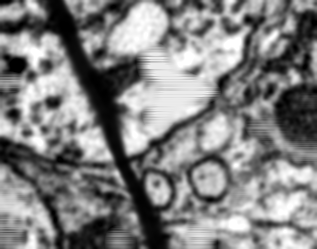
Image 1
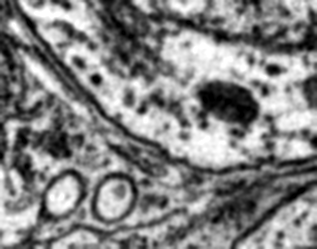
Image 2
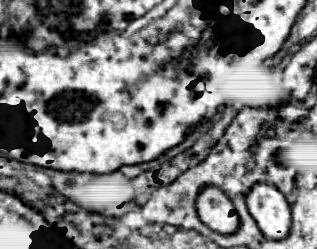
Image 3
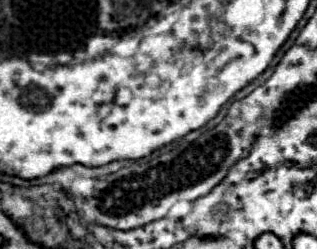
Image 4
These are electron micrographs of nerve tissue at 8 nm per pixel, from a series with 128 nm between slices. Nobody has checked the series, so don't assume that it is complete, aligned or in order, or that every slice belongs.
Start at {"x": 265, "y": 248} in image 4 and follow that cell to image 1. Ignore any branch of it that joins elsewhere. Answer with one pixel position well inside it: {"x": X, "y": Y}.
{"x": 157, "y": 191}

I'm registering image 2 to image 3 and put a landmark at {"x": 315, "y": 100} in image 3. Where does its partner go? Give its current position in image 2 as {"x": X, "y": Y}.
{"x": 1, "y": 100}

